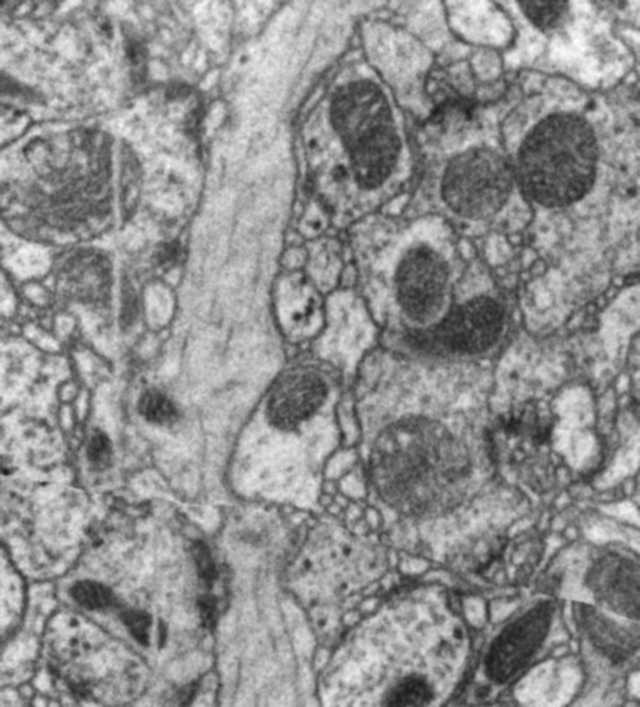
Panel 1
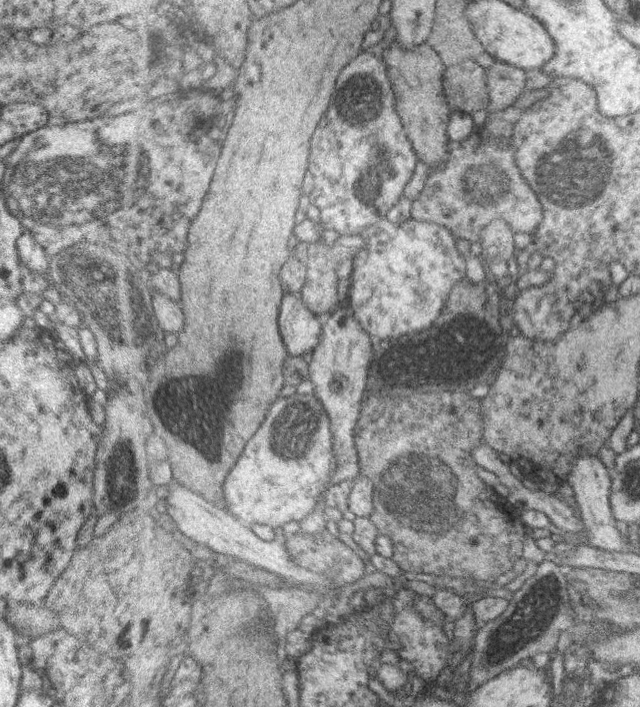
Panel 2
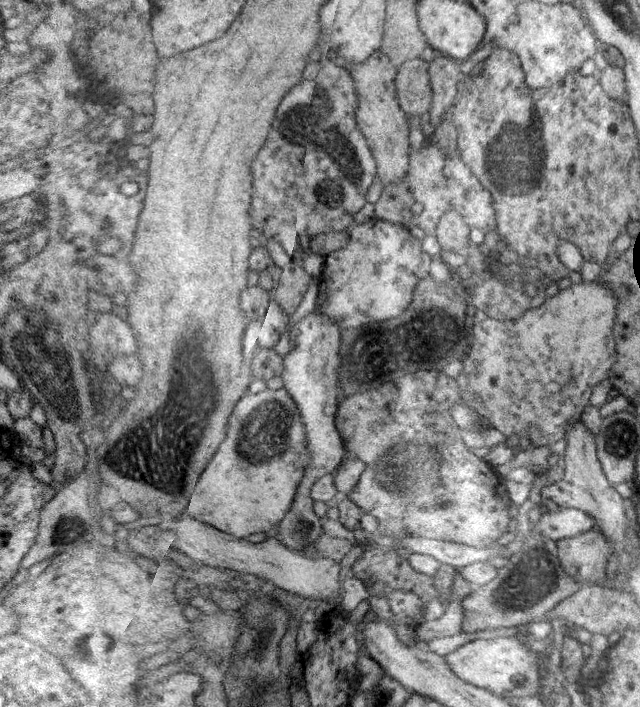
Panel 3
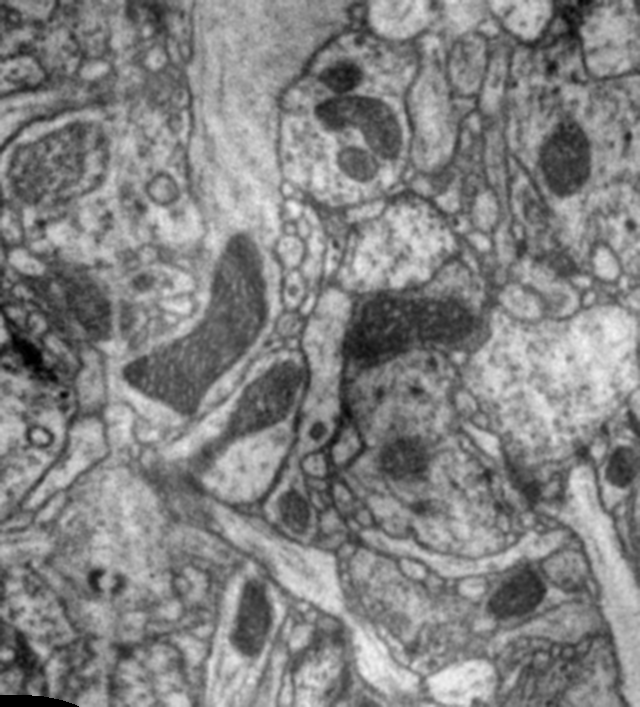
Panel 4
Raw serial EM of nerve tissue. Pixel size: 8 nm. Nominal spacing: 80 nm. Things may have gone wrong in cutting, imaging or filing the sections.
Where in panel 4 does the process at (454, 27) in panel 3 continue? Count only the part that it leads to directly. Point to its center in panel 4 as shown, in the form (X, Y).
(528, 11)

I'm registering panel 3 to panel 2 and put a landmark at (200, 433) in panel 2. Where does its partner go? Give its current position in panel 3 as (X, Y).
(161, 472)

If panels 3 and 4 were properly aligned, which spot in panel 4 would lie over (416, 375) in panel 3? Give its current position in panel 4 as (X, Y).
(430, 355)

